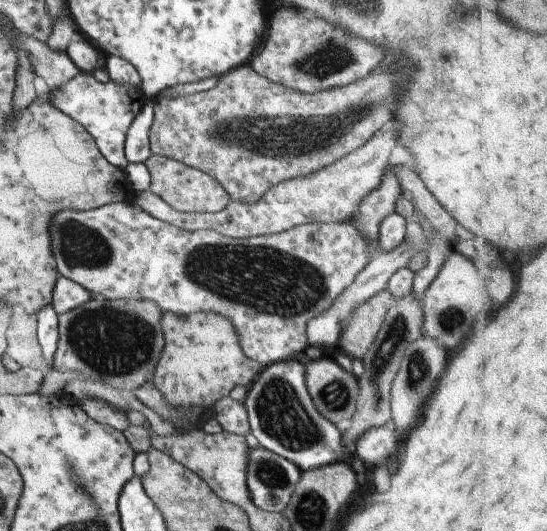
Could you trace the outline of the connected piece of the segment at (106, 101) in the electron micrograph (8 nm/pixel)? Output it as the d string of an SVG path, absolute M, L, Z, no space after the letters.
M88 72L77 74L62 88L57 88L54 92L49 91L45 96L61 113L72 117L87 130L101 155L113 167L124 169L128 164L128 159L124 154L126 131L146 102L145 96L140 95L134 88L131 89L115 82L99 83Z

